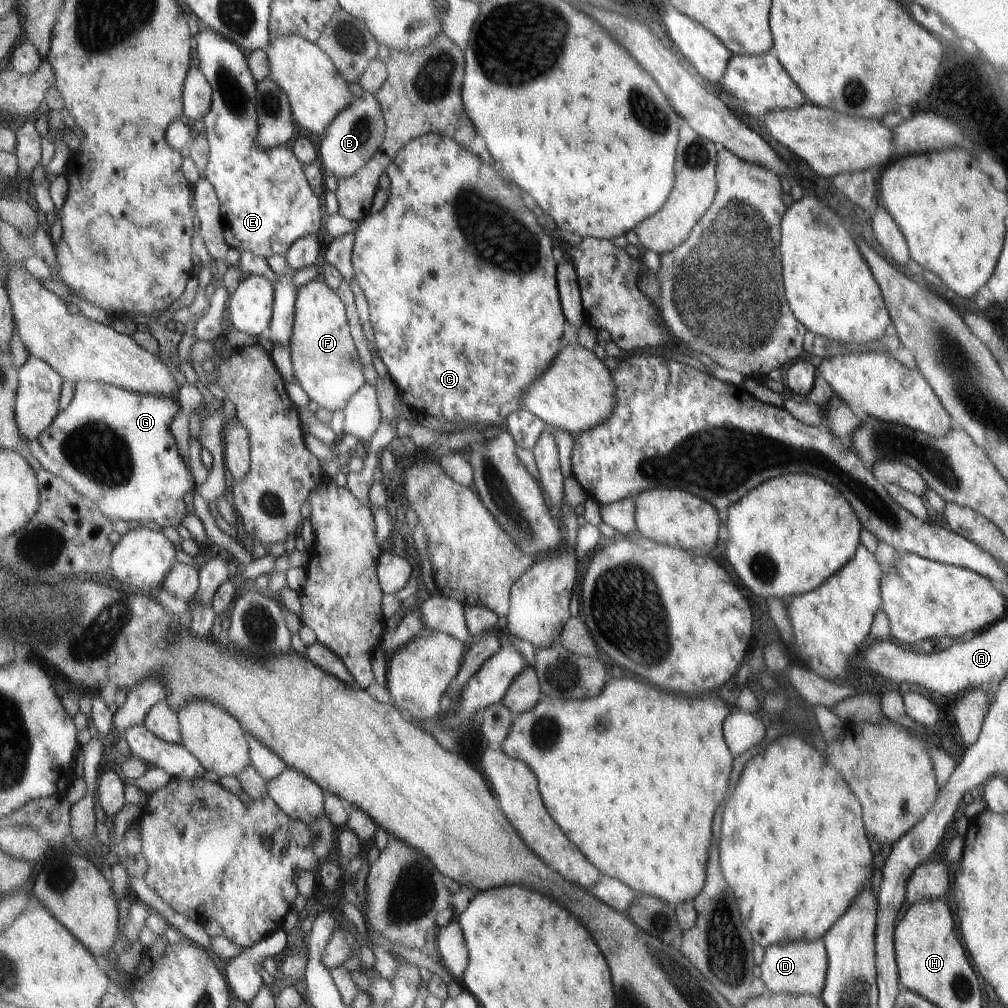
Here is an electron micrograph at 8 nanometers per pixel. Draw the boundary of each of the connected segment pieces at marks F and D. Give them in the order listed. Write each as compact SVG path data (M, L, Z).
M314 279L299 290L295 320L291 344L294 377L321 408L345 411L350 400L368 384L346 303L328 282Z
M823 938L818 940L794 940L771 944L765 948L762 962L762 976L766 993L814 996L820 998L826 982L828 954Z

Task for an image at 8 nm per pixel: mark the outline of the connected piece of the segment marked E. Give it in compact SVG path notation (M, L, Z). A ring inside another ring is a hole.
M210 28L200 32L196 38L198 41L197 51L201 60L202 72L206 74L208 80L210 80L210 84L214 87L213 109L205 118L208 138L210 139L211 144L211 154L210 164L204 176L210 179L210 182L214 184L214 188L217 188L218 196L221 197L221 209L228 226L227 238L229 243L232 247L235 247L242 253L246 251L254 252L254 254L258 254L258 256L263 256L267 259L276 255L286 256L290 248L292 248L298 240L305 236L317 236L318 232L322 230L322 226L324 226L324 216L322 216L322 208L324 208L324 204L322 204L322 198L321 196L318 196L313 185L310 184L309 176L306 174L305 165L299 160L298 156L296 156L296 152L294 152L292 145L278 146L278 148L266 150L266 148L262 148L262 146L258 144L258 138L260 138L261 131L260 112L258 112L259 108L257 102L258 95L260 94L259 82L254 79L254 74L252 74L252 70L250 70L250 66L248 66L247 52L243 50L239 44L236 44L234 41L222 36L221 33Z

